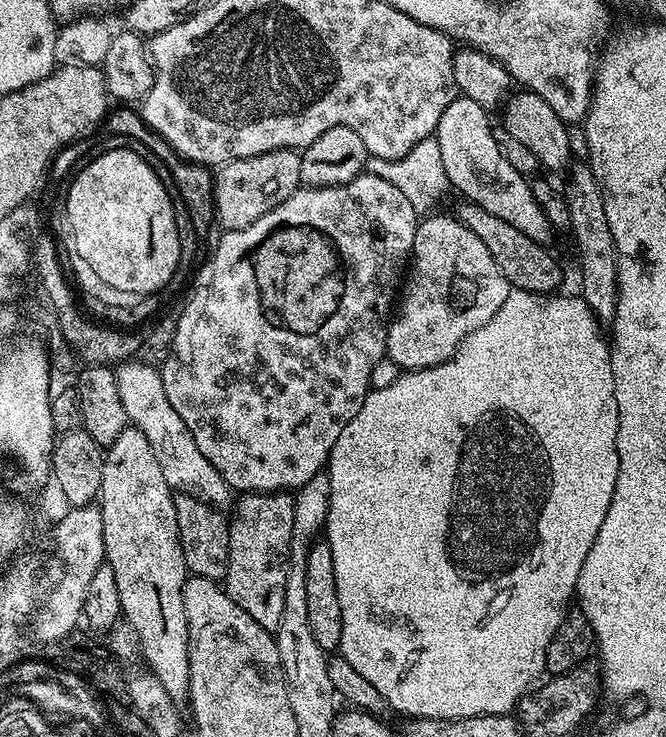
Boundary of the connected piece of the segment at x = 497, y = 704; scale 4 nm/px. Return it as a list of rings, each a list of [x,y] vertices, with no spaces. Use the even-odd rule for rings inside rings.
[[[512,290],[512,291],[509,291],[509,294],[508,294],[508,297],[507,297],[507,298],[506,298],[506,302],[502,302],[502,306],[501,306],[501,307],[500,307],[500,309],[499,309],[499,310],[498,310],[498,314],[494,314],[494,318],[490,318],[490,322],[486,322],[486,326],[482,326],[482,327],[481,327],[481,328],[479,328],[479,329],[478,329],[478,330],[474,330],[474,334],[470,334],[470,335],[469,335],[469,336],[467,336],[467,338],[466,338],[466,339],[465,339],[465,340],[463,340],[463,341],[462,341],[462,342],[461,342],[461,344],[460,344],[460,346],[459,346],[459,348],[457,348],[457,350],[456,350],[456,352],[455,352],[455,353],[454,353],[454,354],[453,354],[453,356],[451,356],[451,358],[450,358],[450,359],[448,359],[448,360],[447,360],[447,361],[446,361],[446,362],[442,362],[442,363],[441,363],[441,364],[439,364],[439,365],[438,365],[438,366],[437,366],[437,368],[417,368],[417,369],[415,369],[415,370],[408,370],[408,371],[405,371],[405,372],[404,372],[404,373],[403,373],[403,374],[401,374],[401,375],[400,375],[400,377],[399,377],[399,378],[397,378],[397,380],[395,380],[395,381],[394,381],[394,382],[390,382],[390,386],[386,386],[386,390],[375,390],[375,391],[373,391],[373,392],[372,392],[372,393],[371,393],[371,394],[370,394],[370,395],[368,395],[368,397],[367,397],[367,398],[366,398],[366,402],[365,402],[365,403],[364,403],[364,405],[363,405],[363,406],[362,406],[362,410],[358,410],[358,414],[357,414],[357,415],[356,415],[356,419],[354,419],[354,420],[351,420],[351,421],[350,421],[350,422],[349,422],[349,423],[348,423],[348,427],[347,427],[347,428],[344,428],[344,429],[343,429],[343,430],[342,430],[342,434],[341,434],[341,435],[340,435],[340,437],[339,437],[339,438],[338,438],[338,442],[334,442],[334,450],[333,450],[333,451],[332,451],[332,458],[331,458],[331,461],[330,461],[330,479],[331,479],[331,482],[332,482],[332,508],[331,508],[331,509],[330,509],[330,510],[329,510],[329,511],[328,511],[328,522],[327,522],[327,525],[326,525],[326,543],[327,543],[327,544],[328,544],[328,545],[329,545],[329,546],[331,546],[331,547],[332,547],[332,554],[333,554],[333,556],[334,556],[334,582],[335,582],[335,583],[336,583],[336,585],[337,585],[337,586],[338,586],[338,606],[342,606],[342,642],[341,642],[341,643],[340,643],[340,646],[339,646],[339,649],[338,649],[338,652],[339,652],[339,655],[342,655],[342,656],[344,656],[344,657],[345,657],[345,658],[346,658],[346,662],[350,662],[350,666],[354,666],[354,670],[358,670],[358,674],[362,674],[362,678],[366,678],[366,682],[370,682],[370,686],[374,686],[374,690],[378,690],[378,694],[382,694],[382,698],[383,698],[383,699],[384,699],[384,702],[385,702],[385,705],[387,705],[387,707],[388,707],[388,708],[389,708],[389,709],[391,709],[391,711],[392,711],[392,708],[393,708],[393,710],[394,710],[394,711],[396,711],[396,712],[401,712],[401,714],[402,714],[402,715],[404,715],[404,718],[415,718],[415,717],[417,717],[417,716],[425,716],[425,717],[426,717],[426,718],[450,718],[450,719],[451,719],[451,720],[453,720],[453,719],[454,719],[454,718],[470,718],[470,717],[471,717],[471,716],[477,716],[477,715],[478,715],[478,714],[508,714],[508,713],[511,713],[511,712],[512,712],[512,711],[513,711],[513,709],[515,709],[515,708],[516,708],[516,707],[517,707],[517,705],[519,705],[519,703],[520,703],[520,701],[521,701],[521,699],[522,699],[522,697],[523,697],[523,696],[524,696],[524,695],[525,695],[525,693],[527,693],[527,692],[528,692],[528,691],[529,691],[529,689],[531,689],[531,688],[532,688],[532,687],[533,687],[533,684],[532,684],[532,679],[534,679],[534,678],[535,678],[535,676],[536,676],[536,675],[538,675],[538,674],[539,674],[539,672],[541,672],[541,673],[543,673],[543,672],[544,672],[544,671],[545,671],[545,667],[544,667],[544,663],[545,663],[545,662],[546,662],[546,646],[550,646],[550,638],[554,638],[554,630],[558,630],[558,622],[562,622],[562,618],[563,618],[563,617],[564,617],[564,614],[565,614],[565,612],[567,612],[567,611],[569,611],[569,608],[570,608],[570,605],[571,605],[571,604],[572,604],[572,603],[573,603],[573,600],[574,600],[574,597],[575,597],[575,595],[576,595],[576,583],[577,583],[577,582],[578,582],[578,574],[579,574],[579,573],[580,573],[580,571],[581,571],[581,570],[582,570],[582,562],[586,562],[586,554],[590,554],[590,546],[594,546],[594,538],[598,538],[598,530],[602,530],[602,522],[603,522],[603,521],[604,521],[604,519],[605,519],[605,518],[606,518],[606,510],[610,510],[610,498],[614,498],[614,482],[615,482],[615,481],[616,481],[616,479],[617,479],[617,478],[618,478],[618,446],[617,446],[617,445],[616,445],[616,439],[617,439],[617,438],[618,438],[618,402],[617,402],[617,401],[616,401],[616,395],[615,395],[615,394],[614,394],[614,374],[613,374],[613,373],[612,373],[612,353],[611,353],[611,351],[610,351],[610,344],[609,344],[609,341],[608,341],[608,340],[607,340],[607,339],[605,339],[605,337],[604,337],[604,340],[603,340],[603,338],[602,338],[602,337],[600,337],[600,331],[602,331],[602,328],[601,328],[601,325],[600,325],[600,324],[599,324],[599,323],[598,323],[598,321],[597,321],[597,318],[596,318],[596,315],[594,315],[594,313],[593,313],[593,312],[592,312],[592,311],[591,311],[591,310],[590,310],[590,306],[586,306],[586,302],[585,302],[585,301],[584,301],[584,299],[582,299],[582,298],[581,298],[581,297],[580,297],[580,296],[579,296],[579,295],[576,295],[576,296],[560,296],[560,295],[561,295],[561,294],[552,294],[552,295],[549,295],[549,296],[548,296],[548,297],[547,297],[547,298],[545,298],[545,297],[544,297],[544,296],[543,296],[543,295],[540,295],[540,294],[537,294],[537,293],[535,293],[535,292],[521,292],[521,291],[519,291],[519,290]],[[496,524],[528,524],[528,528],[526,528],[526,532],[500,532],[500,536],[528,536],[528,544],[520,544],[520,552],[512,552],[512,560],[504,560],[504,552],[496,552],[496,528],[498,528],[498,526],[496,526]]]

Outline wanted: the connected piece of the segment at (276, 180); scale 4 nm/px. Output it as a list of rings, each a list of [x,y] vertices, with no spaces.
[[[279,148],[250,158],[229,160],[221,164],[214,172],[214,202],[216,203],[216,220],[221,229],[233,232],[242,230],[258,218],[270,214],[286,198],[295,194],[300,183],[300,152],[291,148]]]

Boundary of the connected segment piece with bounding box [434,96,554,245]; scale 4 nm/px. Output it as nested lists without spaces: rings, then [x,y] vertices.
[[[465,96],[456,97],[443,111],[434,137],[439,142],[449,185],[464,195],[461,197],[469,203],[497,215],[539,244],[547,245],[551,236],[554,236],[552,224],[534,199],[531,183],[503,158],[500,147],[494,140],[493,125],[488,116],[487,109]]]

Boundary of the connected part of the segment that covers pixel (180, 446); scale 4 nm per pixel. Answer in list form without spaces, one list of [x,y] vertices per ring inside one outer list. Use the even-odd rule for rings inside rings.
[[[128,358],[115,365],[118,395],[122,398],[122,406],[126,406],[128,423],[133,428],[146,434],[146,442],[154,449],[154,458],[158,458],[158,466],[162,466],[162,478],[166,478],[168,487],[180,492],[190,492],[205,500],[207,504],[221,506],[234,496],[233,489],[210,466],[206,454],[198,450],[198,442],[186,430],[186,422],[178,418],[178,410],[170,406],[170,398],[166,398],[166,386],[162,382],[160,372],[153,365],[142,364],[139,359]]]

